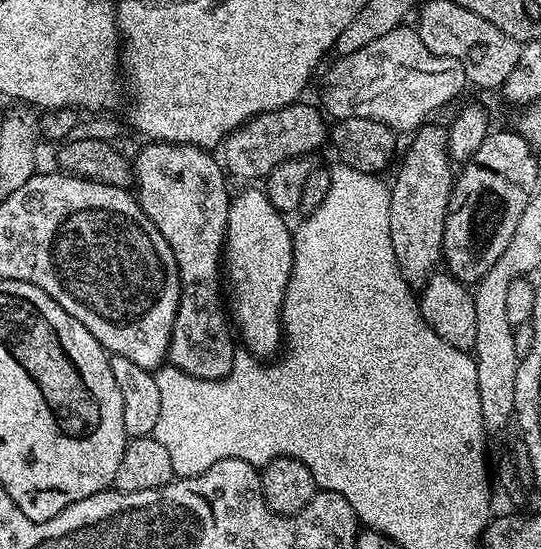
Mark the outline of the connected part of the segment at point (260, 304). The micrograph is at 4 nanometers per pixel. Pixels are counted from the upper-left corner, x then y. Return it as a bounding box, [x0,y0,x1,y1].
[221,187,295,359]

